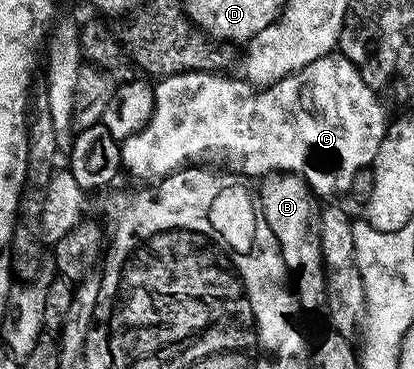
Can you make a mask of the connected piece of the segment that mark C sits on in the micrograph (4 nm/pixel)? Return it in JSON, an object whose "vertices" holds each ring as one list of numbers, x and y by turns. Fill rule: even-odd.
{"vertices":[[336,51,327,54,325,57,318,57,313,63,306,65,304,69,299,69,295,73,290,73,285,79,270,82,266,87,260,88,263,89,260,93,250,93,247,90,250,89,248,82,242,79,236,79,234,76,232,76,233,78,223,76,227,75,216,75,214,72,204,71,202,73,174,73,171,77,162,78,154,86,155,106,151,112,151,118,147,120,147,125,139,133,134,133,132,137,121,143,123,150,122,168,126,172,128,169,135,177,144,177,147,183,168,177,170,173,175,173,192,163,202,163,207,167,222,167,231,170,232,173,241,173,248,179,262,179,268,173,280,171,297,173,306,175,306,183,313,190,316,198,331,197,327,199,335,199,338,198,335,197,338,193,346,194,350,190,351,180,357,171,368,168,372,164,374,156,377,155,377,149,381,146,382,137,385,135,389,124,387,109,379,102,382,101,380,94,367,86,359,68,348,57,344,57,342,53]]}

